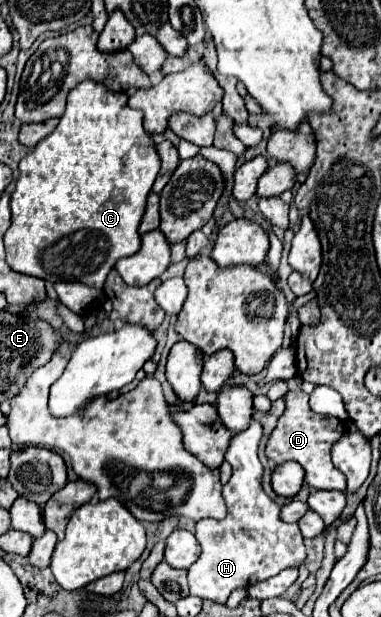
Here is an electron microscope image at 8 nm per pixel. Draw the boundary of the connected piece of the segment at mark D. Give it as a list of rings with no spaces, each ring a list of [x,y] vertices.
[[[289,391],[285,395],[285,411],[273,429],[269,443],[267,443],[267,457],[273,459],[277,465],[285,461],[297,461],[305,469],[305,483],[311,489],[337,489],[345,491],[345,475],[333,465],[331,449],[333,445],[345,435],[345,423],[337,417],[325,417],[311,411],[307,405],[307,393],[303,391]]]

